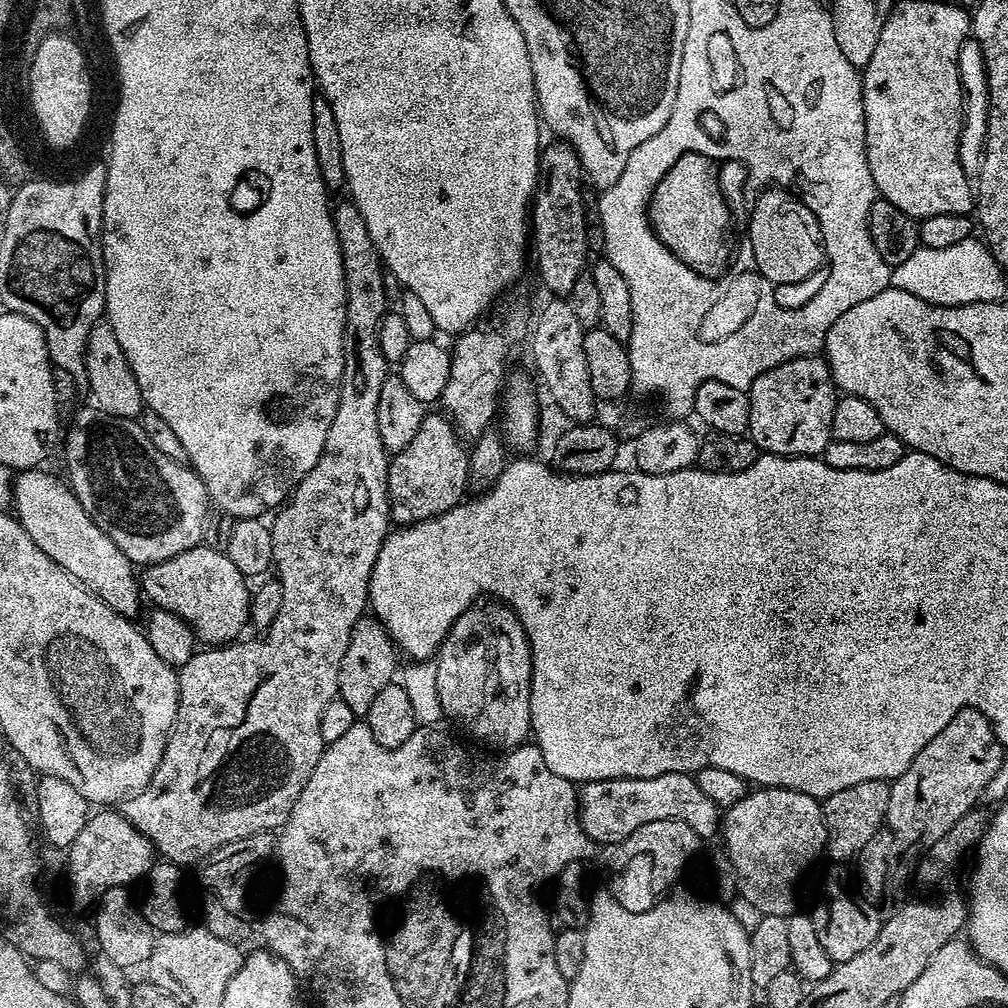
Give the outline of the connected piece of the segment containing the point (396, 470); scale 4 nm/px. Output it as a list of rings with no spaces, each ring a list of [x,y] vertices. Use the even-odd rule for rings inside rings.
[[[443,414],[425,415],[422,426],[418,426],[418,434],[403,450],[391,457],[388,465],[388,499],[390,501],[390,516],[397,525],[411,526],[428,520],[432,516],[440,516],[450,510],[455,504],[465,499],[464,491],[470,488],[468,478],[468,458],[470,452],[465,441],[461,440],[453,428],[451,420]]]

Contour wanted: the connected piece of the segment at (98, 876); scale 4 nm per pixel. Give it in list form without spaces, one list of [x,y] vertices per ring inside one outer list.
[[[96,810],[89,815],[86,826],[78,838],[66,849],[68,880],[72,883],[72,896],[78,903],[103,897],[114,888],[124,888],[136,879],[147,877],[154,863],[154,844],[134,827],[120,810]]]

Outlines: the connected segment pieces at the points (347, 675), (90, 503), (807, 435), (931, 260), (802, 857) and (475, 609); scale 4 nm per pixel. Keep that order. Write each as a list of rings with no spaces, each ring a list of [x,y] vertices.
[[[365,614],[354,626],[350,642],[346,646],[346,654],[342,658],[342,666],[338,670],[338,696],[354,710],[358,718],[367,717],[370,702],[378,698],[378,693],[386,685],[393,683],[396,672],[396,656],[398,649],[392,643],[392,637],[384,629],[384,625],[375,615]]]
[[[87,406],[72,420],[72,433],[64,448],[64,464],[68,467],[66,483],[78,502],[90,514],[90,518],[131,560],[133,565],[157,564],[166,558],[182,554],[182,550],[195,548],[205,539],[209,523],[210,497],[204,479],[187,463],[166,458],[146,438],[142,426],[136,420],[123,420]]]
[[[823,355],[799,356],[790,362],[782,362],[762,373],[747,393],[750,402],[750,426],[747,435],[759,446],[761,453],[770,456],[823,457],[826,446],[833,440],[832,419],[838,399],[838,389],[832,383],[832,372]]]
[[[969,238],[941,249],[919,247],[906,258],[906,262],[892,268],[891,287],[906,290],[931,304],[940,304],[944,308],[957,308],[960,304],[978,302],[996,302],[1005,299],[1005,269],[992,257],[992,249],[987,243]]]
[[[757,787],[749,791],[722,816],[722,847],[733,860],[742,881],[742,894],[765,916],[789,917],[797,911],[796,883],[800,875],[825,851],[828,832],[824,828],[824,809],[821,801],[810,794],[789,788]]]
[[[492,602],[496,604],[473,603],[460,617],[452,624],[452,628],[446,634],[446,638],[440,643],[440,647],[434,657],[434,665],[437,672],[438,698],[441,700],[441,710],[443,715],[449,720],[457,720],[466,731],[472,736],[477,736],[480,740],[485,740],[488,744],[501,744],[501,749],[507,750],[523,744],[529,739],[532,727],[532,647],[528,645],[528,635],[524,633],[524,627],[511,607],[504,602]]]

